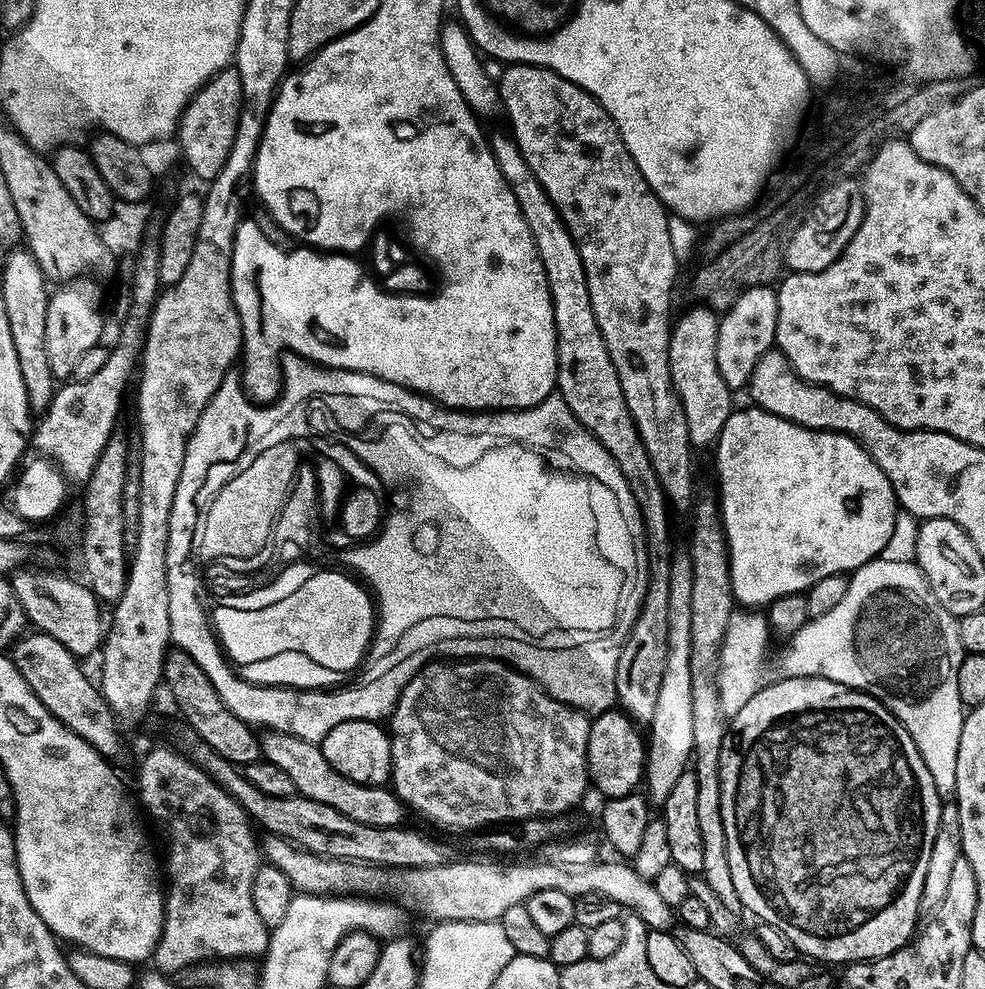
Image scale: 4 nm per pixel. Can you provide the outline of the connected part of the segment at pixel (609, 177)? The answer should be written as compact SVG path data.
M510 64L503 69L505 72L498 76L498 87L500 89L500 104L502 112L508 115L510 135L515 140L522 158L526 158L526 166L538 178L542 190L550 198L550 202L556 207L556 213L560 215L560 221L568 227L570 238L578 250L578 258L582 258L582 270L586 274L586 286L590 294L590 306L594 310L594 318L598 322L598 330L604 339L606 350L612 359L614 370L618 374L618 382L622 386L622 394L626 398L626 406L630 410L630 418L634 418L634 426L642 438L642 446L646 446L646 454L650 458L650 466L654 466L654 474L658 478L660 488L664 491L664 499L668 501L673 509L687 513L694 503L692 496L692 453L694 447L688 438L686 416L676 396L675 386L671 380L670 361L668 361L669 336L672 334L673 325L668 320L668 311L672 308L672 283L676 280L676 267L678 261L675 258L674 250L671 249L670 233L667 230L669 213L666 211L659 198L650 190L646 178L638 170L634 158L626 150L622 142L620 132L616 129L616 123L608 117L608 112L597 102L594 97L582 90L574 82L554 74L548 68L539 68L533 64Z

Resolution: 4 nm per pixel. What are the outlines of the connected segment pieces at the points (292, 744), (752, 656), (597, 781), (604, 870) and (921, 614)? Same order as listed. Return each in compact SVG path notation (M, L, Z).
M265 731L259 739L261 757L278 766L278 770L283 770L290 782L294 782L299 795L326 806L334 806L338 814L346 814L346 818L354 818L354 822L366 822L366 826L394 828L403 821L400 819L406 813L405 805L400 803L391 787L350 782L350 778L338 774L338 770L326 762L319 744L311 744L290 734L269 731Z
M736 610L728 622L728 632L720 646L718 661L718 703L725 717L731 718L758 694L758 690L766 683L764 677L764 655L768 652L768 636L770 629L767 615L756 610Z
M621 710L601 712L588 725L586 762L591 787L601 792L601 797L633 795L645 779L646 740L634 721Z
M270 835L263 837L262 856L267 863L278 866L278 870L286 874L297 893L306 896L343 894L369 898L383 894L409 913L417 912L425 916L428 922L499 922L507 908L526 903L530 894L538 894L538 890L562 890L562 894L570 894L574 898L602 894L602 898L610 898L621 909L629 910L654 932L667 932L673 927L672 922L674 924L674 910L662 902L651 879L639 876L631 863L617 862L615 859L601 859L595 864L569 868L547 864L539 858L526 860L522 864L490 864L486 858L460 861L454 858L442 866L378 868L375 864L359 864L356 860L315 856L280 836Z
M879 558L866 562L861 568L851 573L848 581L848 589L845 597L833 609L827 610L816 619L809 619L806 624L794 633L787 641L788 644L780 652L780 668L785 677L789 676L821 676L830 682L838 682L847 688L855 688L857 692L865 692L873 696L875 700L885 704L900 719L900 724L914 738L914 746L918 746L918 754L922 754L922 762L926 762L926 770L930 770L930 778L934 778L934 786L941 798L948 798L955 793L956 775L958 774L958 742L962 738L962 726L966 709L964 703L958 698L958 666L966 655L962 642L958 642L958 630L956 629L957 617L946 610L934 598L930 586L924 575L920 573L920 567L914 562L886 562Z

